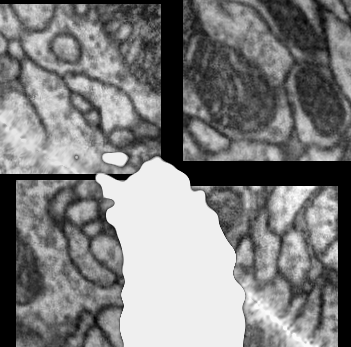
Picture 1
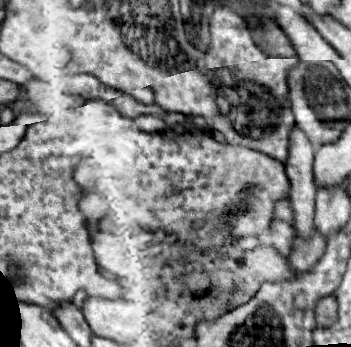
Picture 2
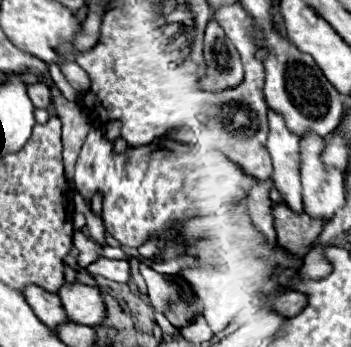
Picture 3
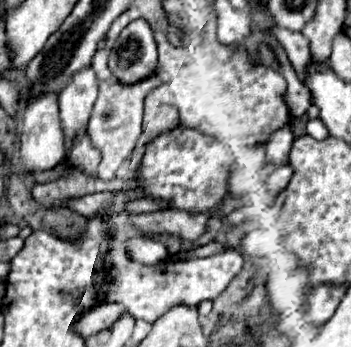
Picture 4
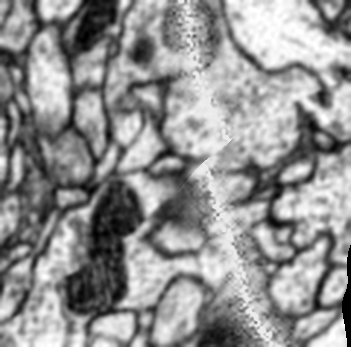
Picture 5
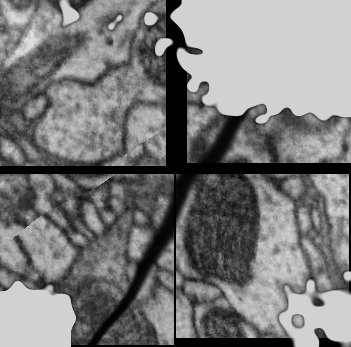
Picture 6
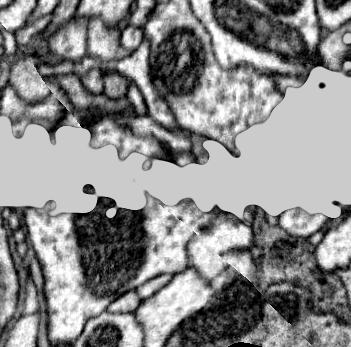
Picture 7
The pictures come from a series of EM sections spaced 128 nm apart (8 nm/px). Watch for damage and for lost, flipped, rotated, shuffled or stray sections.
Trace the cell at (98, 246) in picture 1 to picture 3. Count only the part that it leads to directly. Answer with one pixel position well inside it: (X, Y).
(114, 270)

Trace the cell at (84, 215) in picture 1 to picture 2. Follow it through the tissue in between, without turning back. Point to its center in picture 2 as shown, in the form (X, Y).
(93, 206)

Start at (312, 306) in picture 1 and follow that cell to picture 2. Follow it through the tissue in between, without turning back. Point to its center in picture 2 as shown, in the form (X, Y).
(327, 311)

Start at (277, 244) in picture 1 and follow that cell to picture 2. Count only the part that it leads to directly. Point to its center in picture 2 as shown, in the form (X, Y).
(299, 164)

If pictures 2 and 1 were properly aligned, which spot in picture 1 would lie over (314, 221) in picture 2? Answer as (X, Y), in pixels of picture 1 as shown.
(275, 241)

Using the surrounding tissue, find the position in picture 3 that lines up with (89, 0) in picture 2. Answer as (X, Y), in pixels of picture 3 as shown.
(116, 21)

